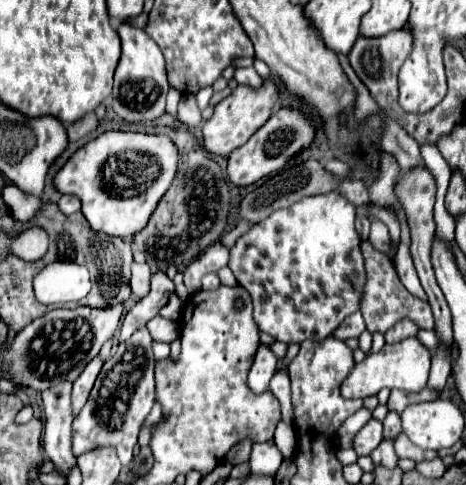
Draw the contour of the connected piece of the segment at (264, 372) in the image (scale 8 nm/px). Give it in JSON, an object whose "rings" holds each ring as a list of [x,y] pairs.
{"rings":[[[261,344],[247,378],[247,386],[251,388],[251,392],[255,394],[265,392],[269,388],[269,380],[273,378],[275,370],[277,370],[277,356],[265,344]]]}

